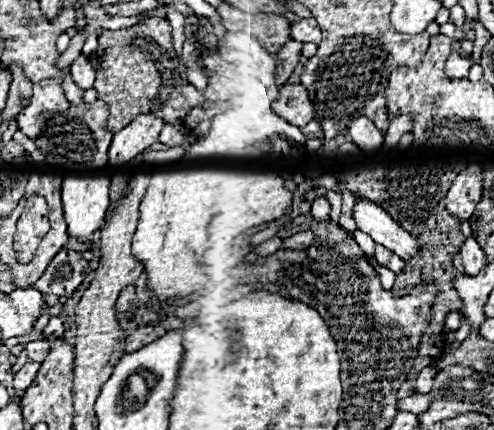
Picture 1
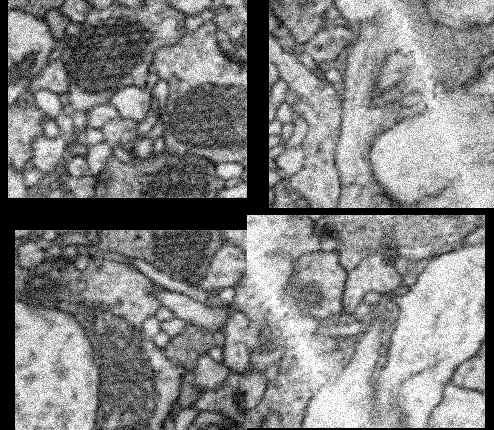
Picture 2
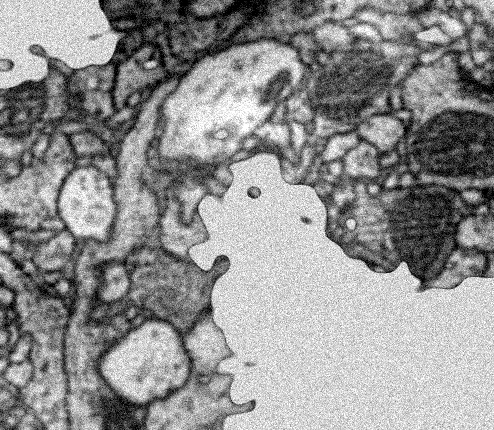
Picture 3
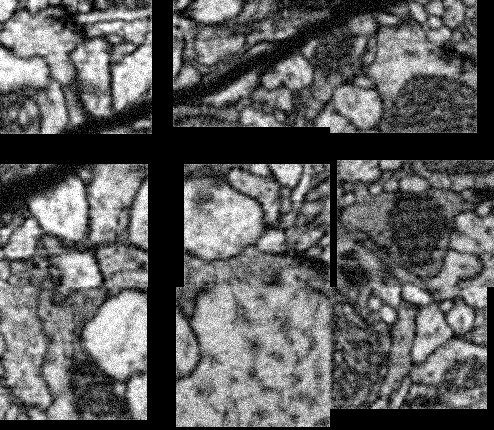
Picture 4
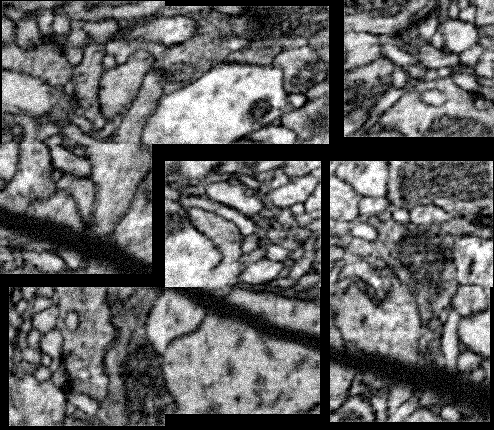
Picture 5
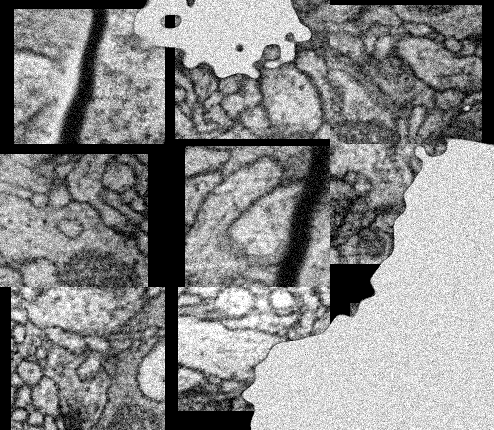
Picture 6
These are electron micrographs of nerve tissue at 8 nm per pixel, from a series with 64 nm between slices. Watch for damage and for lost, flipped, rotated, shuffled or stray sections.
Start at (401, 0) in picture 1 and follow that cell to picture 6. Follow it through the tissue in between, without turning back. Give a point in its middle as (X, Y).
(119, 176)

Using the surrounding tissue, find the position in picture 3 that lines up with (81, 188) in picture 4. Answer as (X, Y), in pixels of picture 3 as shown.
(113, 196)

